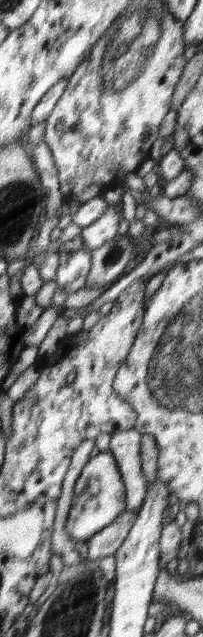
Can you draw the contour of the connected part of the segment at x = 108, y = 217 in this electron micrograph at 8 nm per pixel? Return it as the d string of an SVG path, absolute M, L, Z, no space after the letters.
M108 208L96 222L82 228L80 237L87 251L96 250L119 234L120 216L118 215L120 215L118 210Z

